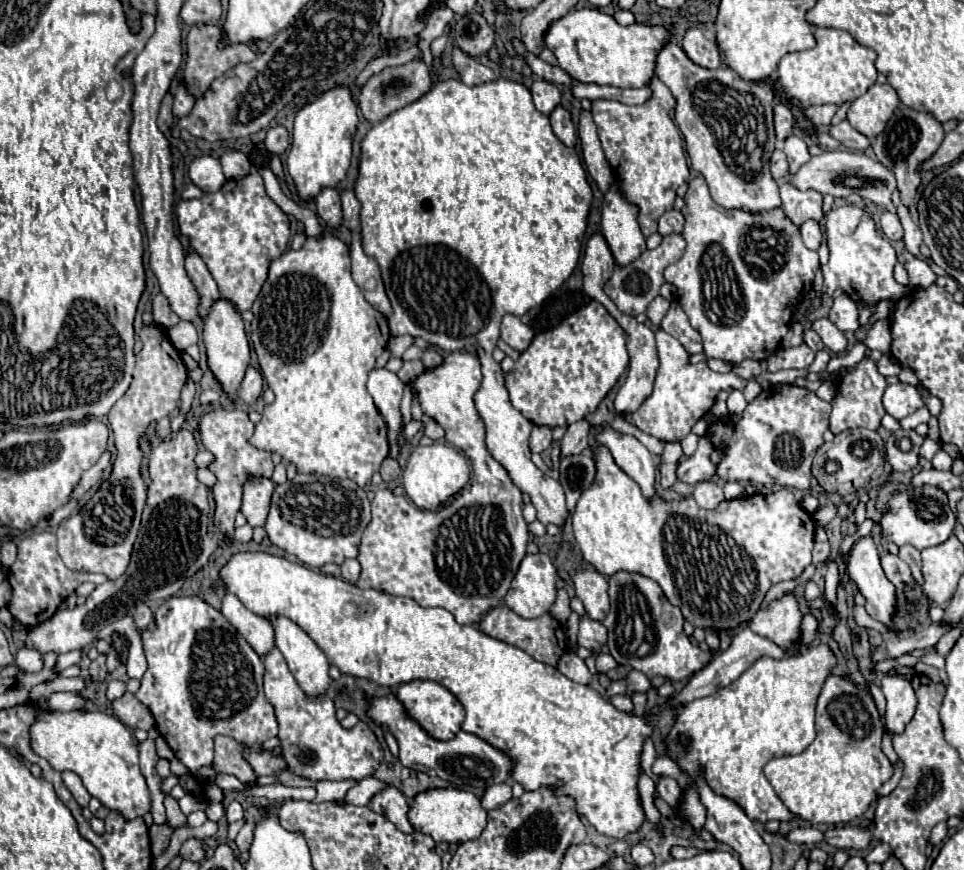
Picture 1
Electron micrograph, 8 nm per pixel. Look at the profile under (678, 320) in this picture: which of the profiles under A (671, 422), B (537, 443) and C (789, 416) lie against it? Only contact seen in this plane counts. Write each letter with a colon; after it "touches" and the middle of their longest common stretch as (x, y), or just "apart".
A: touches (676, 339)
B: apart
C: apart

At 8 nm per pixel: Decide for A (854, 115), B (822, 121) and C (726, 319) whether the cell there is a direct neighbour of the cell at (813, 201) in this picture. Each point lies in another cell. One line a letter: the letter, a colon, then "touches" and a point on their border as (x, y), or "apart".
A: apart
B: apart
C: touches (789, 217)

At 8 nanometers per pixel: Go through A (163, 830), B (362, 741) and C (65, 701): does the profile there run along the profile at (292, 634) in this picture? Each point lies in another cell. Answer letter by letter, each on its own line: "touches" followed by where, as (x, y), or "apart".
A: apart
B: touches (294, 676)
C: apart

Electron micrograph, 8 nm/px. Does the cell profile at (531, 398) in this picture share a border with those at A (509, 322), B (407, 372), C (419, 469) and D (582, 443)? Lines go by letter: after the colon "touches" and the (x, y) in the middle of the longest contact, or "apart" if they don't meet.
A: touches (528, 344)
B: apart
C: apart
D: touches (576, 420)

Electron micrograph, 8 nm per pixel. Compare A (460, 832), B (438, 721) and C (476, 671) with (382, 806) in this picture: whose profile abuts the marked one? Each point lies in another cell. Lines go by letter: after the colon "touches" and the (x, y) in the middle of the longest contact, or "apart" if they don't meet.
A: touches (408, 818)
B: apart
C: apart

